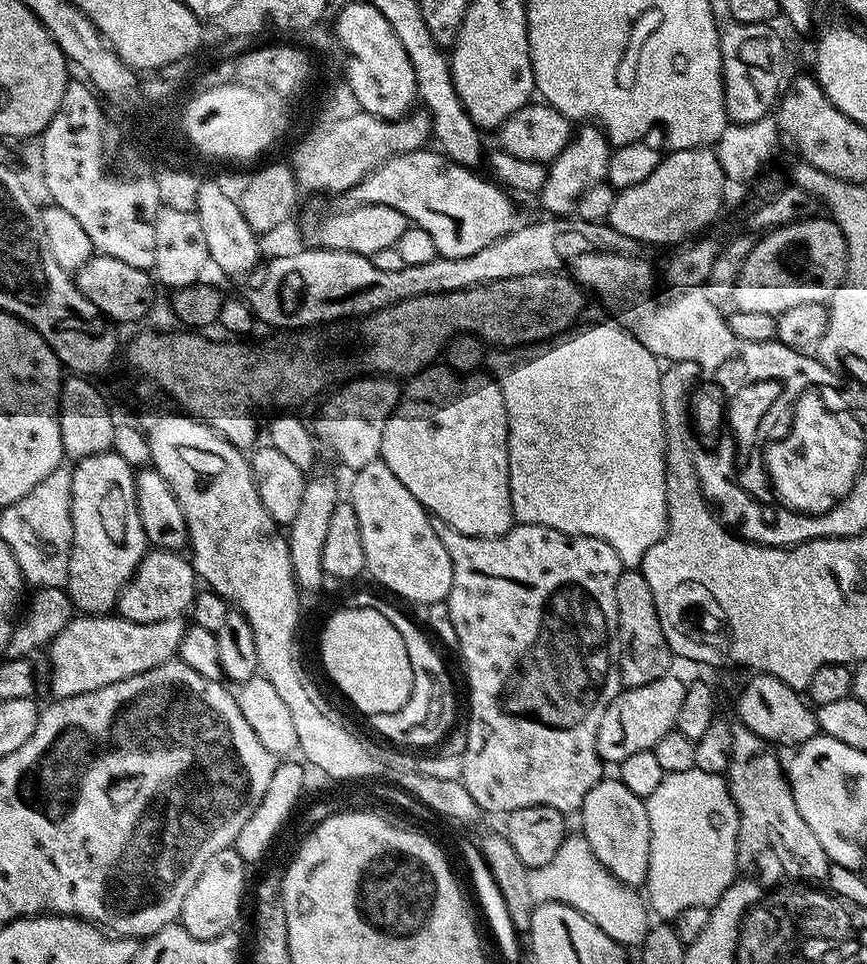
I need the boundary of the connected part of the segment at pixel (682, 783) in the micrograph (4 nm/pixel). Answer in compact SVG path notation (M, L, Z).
M691 768L666 772L658 790L646 797L650 818L650 854L648 855L648 879L646 881L646 903L661 921L675 921L682 910L689 906L706 906L711 909L722 894L737 879L738 830L740 815L732 795L728 793L728 781L721 774L706 774L706 770Z

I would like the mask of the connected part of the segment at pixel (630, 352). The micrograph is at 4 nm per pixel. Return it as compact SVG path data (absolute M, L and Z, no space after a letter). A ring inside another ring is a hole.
M592 324L581 332L569 331L540 347L525 347L523 350L492 350L486 356L486 368L502 390L502 402L506 402L508 419L508 457L510 458L510 498L512 514L519 523L537 524L564 532L568 536L593 536L614 546L621 565L628 570L639 569L646 550L664 537L668 528L666 506L666 450L668 443L664 437L662 418L662 364L638 338L624 331L619 324Z

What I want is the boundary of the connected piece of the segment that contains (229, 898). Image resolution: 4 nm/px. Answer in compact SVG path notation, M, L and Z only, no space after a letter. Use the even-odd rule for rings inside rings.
M235 847L218 850L202 874L198 874L198 882L190 886L190 894L186 894L186 902L182 902L179 923L183 924L194 938L209 940L218 938L218 934L229 931L232 923L240 916L240 903L244 900L244 883L248 880L246 861L236 853Z

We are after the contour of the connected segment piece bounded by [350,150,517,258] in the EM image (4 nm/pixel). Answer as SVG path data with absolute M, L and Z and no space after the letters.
M428 151L398 154L382 162L367 178L354 185L350 193L351 203L377 204L390 206L390 210L398 210L415 227L426 230L426 234L434 238L437 253L446 258L466 258L466 254L475 254L478 250L483 250L485 246L490 246L490 242L512 231L517 223L516 208L512 205L513 197L505 189L491 179L483 180L482 177L475 176L477 173L473 169L454 163L439 151Z

